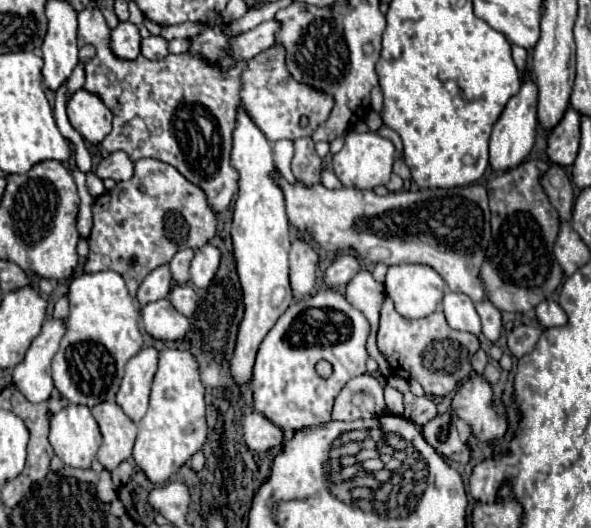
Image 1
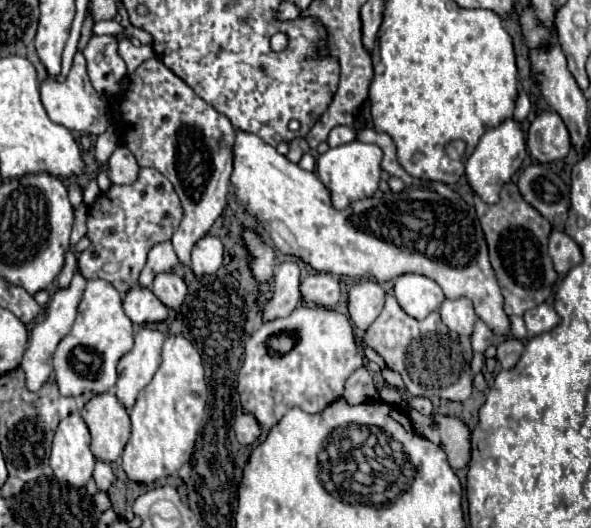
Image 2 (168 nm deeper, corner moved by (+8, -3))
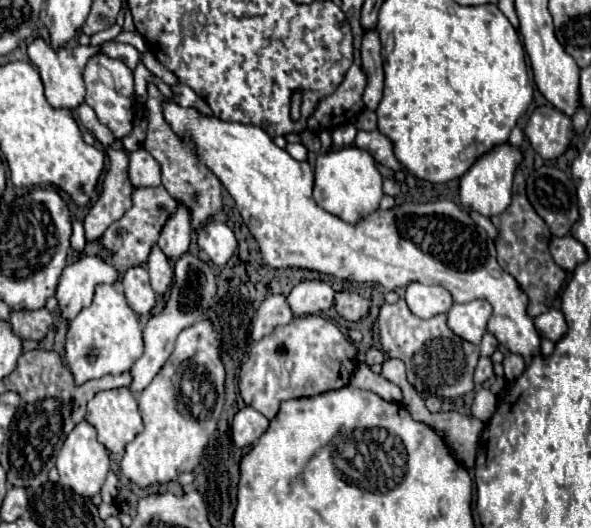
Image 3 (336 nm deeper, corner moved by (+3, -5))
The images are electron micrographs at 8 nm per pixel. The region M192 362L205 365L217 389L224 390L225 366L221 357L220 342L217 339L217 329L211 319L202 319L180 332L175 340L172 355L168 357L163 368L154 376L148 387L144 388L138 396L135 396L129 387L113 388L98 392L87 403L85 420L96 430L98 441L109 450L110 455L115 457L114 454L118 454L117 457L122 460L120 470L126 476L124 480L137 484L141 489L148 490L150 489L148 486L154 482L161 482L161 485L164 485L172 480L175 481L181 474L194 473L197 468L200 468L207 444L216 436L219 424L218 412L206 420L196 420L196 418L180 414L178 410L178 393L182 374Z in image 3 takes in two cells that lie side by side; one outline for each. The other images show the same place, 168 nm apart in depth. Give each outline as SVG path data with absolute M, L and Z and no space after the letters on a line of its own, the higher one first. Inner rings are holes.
M202 319L180 332L177 336L177 340L175 340L175 347L174 351L172 351L172 355L168 357L163 368L154 376L152 382L148 384L148 387L144 388L144 391L140 392L137 396L137 403L144 428L141 434L138 434L132 442L127 444L125 453L120 456L119 460L122 460L122 462L120 462L120 470L122 470L122 474L126 476L124 480L137 484L141 489L148 490L150 489L148 486L154 484L154 482L161 482L161 485L164 485L172 480L175 481L181 474L194 473L197 468L200 468L201 458L203 454L205 454L207 444L216 436L219 424L218 412L215 412L215 414L212 414L212 416L206 418L206 420L196 420L196 418L180 414L180 410L178 410L178 393L181 378L183 377L182 374L192 362L193 364L205 365L210 375L212 375L212 380L214 380L214 385L217 389L219 391L224 390L225 366L221 357L220 342L219 339L217 339L217 329L211 319Z
M129 387L103 390L94 395L87 403L85 420L96 430L98 441L109 450L110 455L125 453L125 447L143 431L143 421L137 403L137 396Z

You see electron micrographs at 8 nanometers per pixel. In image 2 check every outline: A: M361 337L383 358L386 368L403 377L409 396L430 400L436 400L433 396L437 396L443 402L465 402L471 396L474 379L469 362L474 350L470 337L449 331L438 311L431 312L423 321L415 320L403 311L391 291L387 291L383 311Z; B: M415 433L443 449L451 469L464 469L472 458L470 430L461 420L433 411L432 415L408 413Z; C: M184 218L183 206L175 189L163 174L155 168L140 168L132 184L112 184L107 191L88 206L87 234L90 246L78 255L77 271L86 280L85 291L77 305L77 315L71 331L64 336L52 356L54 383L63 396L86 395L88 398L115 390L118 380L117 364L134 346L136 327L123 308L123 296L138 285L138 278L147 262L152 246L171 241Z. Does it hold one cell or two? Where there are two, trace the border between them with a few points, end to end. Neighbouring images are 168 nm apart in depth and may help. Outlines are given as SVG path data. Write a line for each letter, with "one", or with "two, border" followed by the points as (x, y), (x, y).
A: one
B: one
C: two, border (86, 281), (94, 277), (106, 279), (123, 295)

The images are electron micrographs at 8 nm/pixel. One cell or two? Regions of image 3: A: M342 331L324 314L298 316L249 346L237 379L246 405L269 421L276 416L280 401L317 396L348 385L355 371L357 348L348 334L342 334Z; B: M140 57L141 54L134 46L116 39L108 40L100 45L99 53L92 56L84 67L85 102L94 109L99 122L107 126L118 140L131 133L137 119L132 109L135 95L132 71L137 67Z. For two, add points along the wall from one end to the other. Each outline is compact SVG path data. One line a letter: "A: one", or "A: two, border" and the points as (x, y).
A: one
B: two, border (99, 53), (121, 59), (132, 70)

